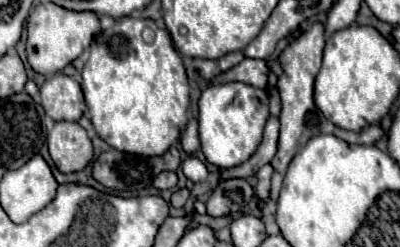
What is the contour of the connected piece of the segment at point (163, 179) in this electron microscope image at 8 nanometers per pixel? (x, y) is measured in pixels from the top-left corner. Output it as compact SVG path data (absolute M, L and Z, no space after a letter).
M163 171L153 181L155 189L173 189L175 185L177 185L177 175L173 171Z

